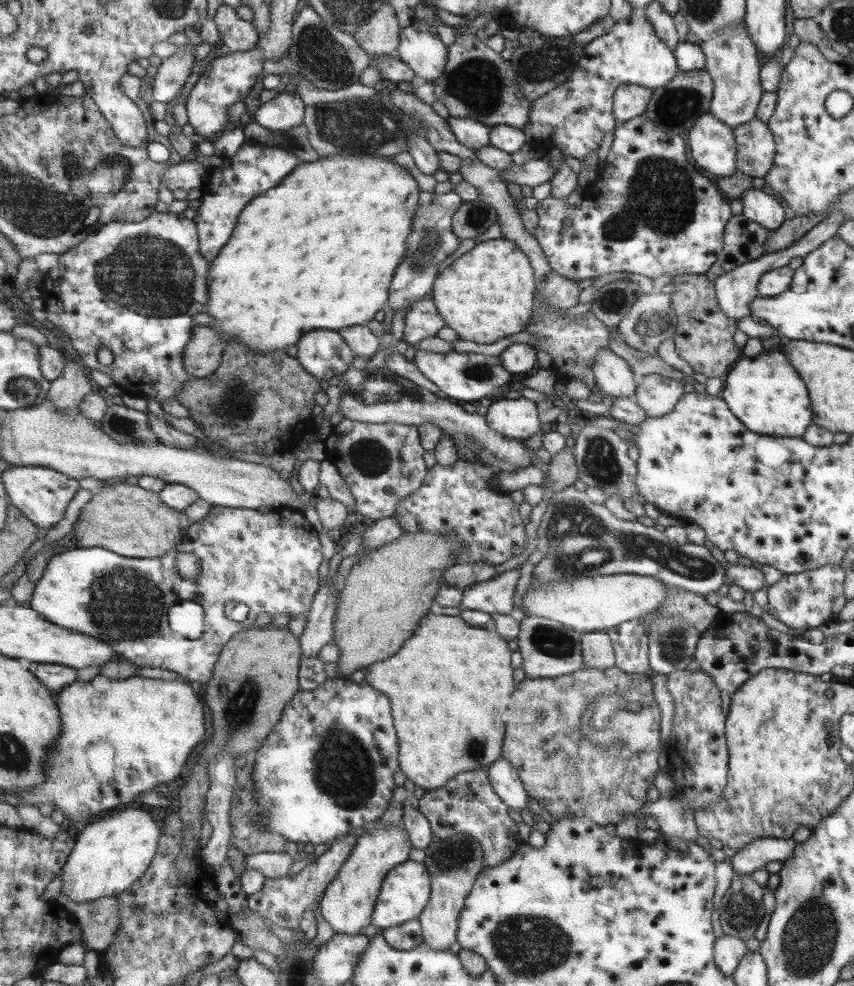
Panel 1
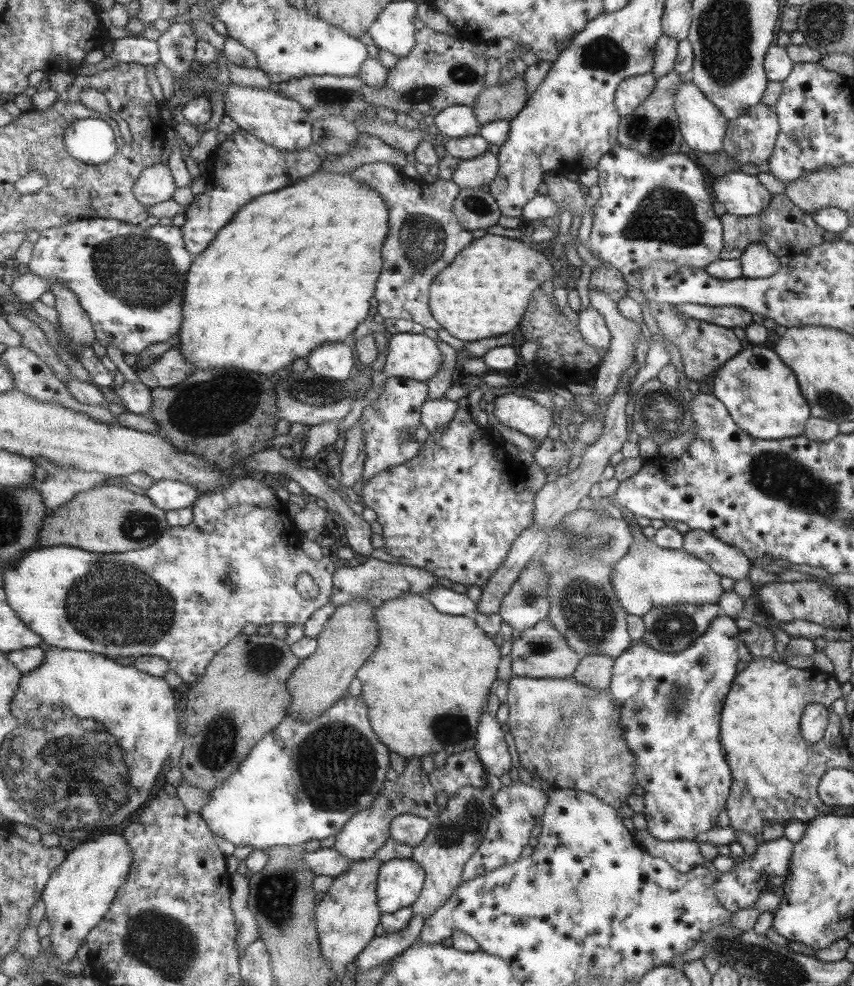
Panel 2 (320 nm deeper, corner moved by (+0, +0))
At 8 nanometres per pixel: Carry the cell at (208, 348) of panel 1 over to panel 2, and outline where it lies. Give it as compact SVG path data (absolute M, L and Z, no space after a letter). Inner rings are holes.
M171 347L156 361L141 366L131 366L136 369L139 381L148 388L172 388L187 380L194 372L192 364L186 362L179 347Z

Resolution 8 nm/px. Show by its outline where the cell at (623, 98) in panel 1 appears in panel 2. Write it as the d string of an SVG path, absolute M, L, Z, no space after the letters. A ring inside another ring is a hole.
M651 72L626 78L616 92L616 105L622 116L631 115L635 107L654 90L656 78Z

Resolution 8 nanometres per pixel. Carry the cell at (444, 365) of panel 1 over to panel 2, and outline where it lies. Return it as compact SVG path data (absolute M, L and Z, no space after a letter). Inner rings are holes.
M402 332L390 336L383 368L388 377L407 377L427 382L443 364L437 341L425 334Z

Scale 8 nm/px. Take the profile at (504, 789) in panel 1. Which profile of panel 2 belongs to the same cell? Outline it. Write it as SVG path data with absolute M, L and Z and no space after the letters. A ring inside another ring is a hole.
M485 709L479 721L475 749L487 772L497 776L514 775L509 744L505 740L507 733L506 727L499 723L495 715L488 714Z

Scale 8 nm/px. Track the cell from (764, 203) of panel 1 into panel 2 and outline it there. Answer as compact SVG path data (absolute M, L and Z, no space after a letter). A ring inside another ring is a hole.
M740 170L711 178L711 191L715 193L715 202L723 204L727 214L742 217L761 212L771 198L755 175Z

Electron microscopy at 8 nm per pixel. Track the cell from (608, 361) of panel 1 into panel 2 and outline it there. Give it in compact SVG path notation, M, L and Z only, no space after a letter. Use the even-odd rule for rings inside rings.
M589 305L579 313L579 330L590 345L595 345L604 352L604 358L610 351L612 334L606 318L599 309Z

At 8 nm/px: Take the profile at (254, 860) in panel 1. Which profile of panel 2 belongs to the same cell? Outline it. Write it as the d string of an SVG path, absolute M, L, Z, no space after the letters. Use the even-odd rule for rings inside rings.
M320 847L312 852L305 852L305 864L309 870L313 870L318 876L337 878L349 871L356 860L349 860L343 853L333 847Z

